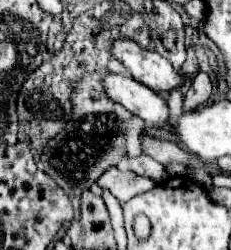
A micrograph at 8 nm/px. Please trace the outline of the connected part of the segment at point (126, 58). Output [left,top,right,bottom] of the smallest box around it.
[111,39,185,93]

